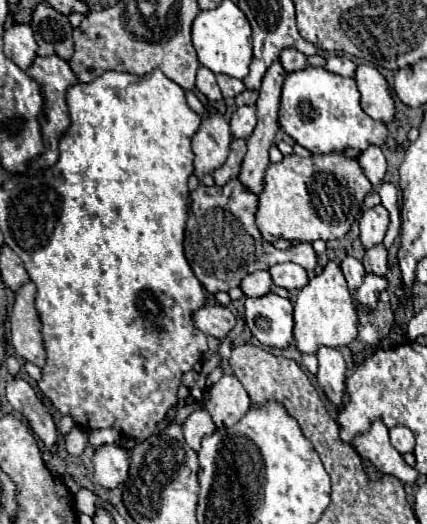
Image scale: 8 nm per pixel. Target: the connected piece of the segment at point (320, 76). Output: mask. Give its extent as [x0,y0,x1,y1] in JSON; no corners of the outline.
[279,67,387,155]

